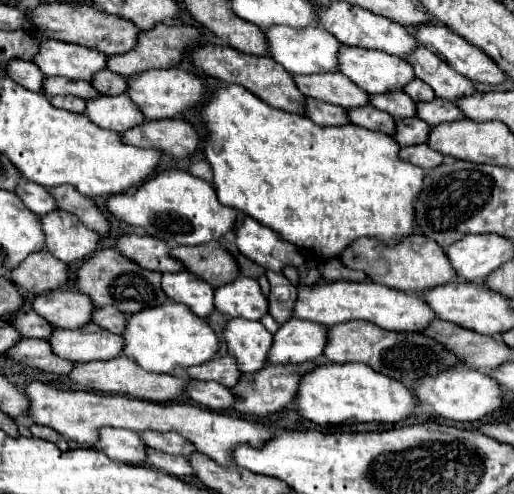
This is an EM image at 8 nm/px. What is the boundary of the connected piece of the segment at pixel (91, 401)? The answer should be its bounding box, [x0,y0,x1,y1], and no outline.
[24,383,274,467]

